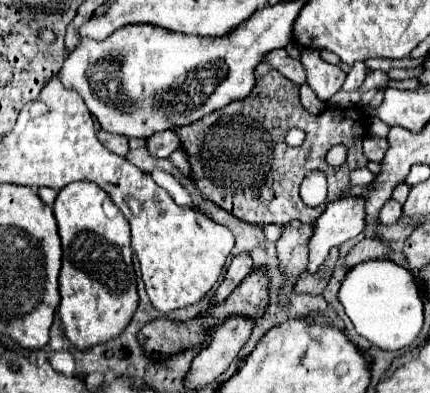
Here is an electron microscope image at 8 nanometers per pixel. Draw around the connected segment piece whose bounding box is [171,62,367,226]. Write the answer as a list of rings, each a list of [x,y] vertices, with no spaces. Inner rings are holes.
[[[265,62],[255,68],[255,86],[247,98],[209,112],[195,124],[171,130],[181,138],[181,148],[191,164],[191,180],[201,196],[237,218],[259,226],[289,224],[295,218],[301,222],[315,220],[331,200],[339,198],[341,190],[349,188],[349,172],[367,164],[361,150],[363,136],[367,134],[365,116],[357,108],[327,108],[321,116],[309,114],[299,102],[299,86]],[[289,128],[305,128],[307,138],[301,148],[289,148],[287,152],[285,134]],[[339,144],[347,146],[347,160],[335,168],[327,164],[325,156]],[[315,168],[327,172],[329,194],[323,204],[309,208],[299,196],[299,184]]]

